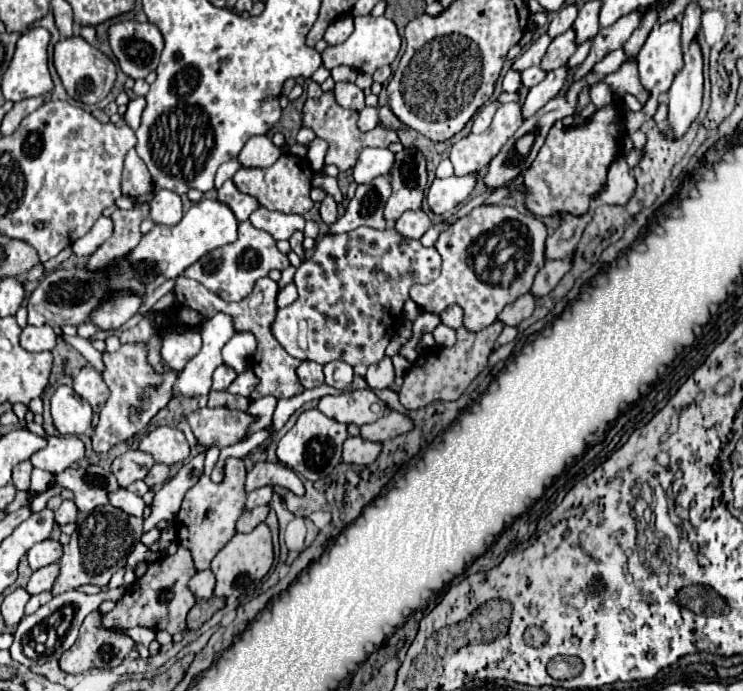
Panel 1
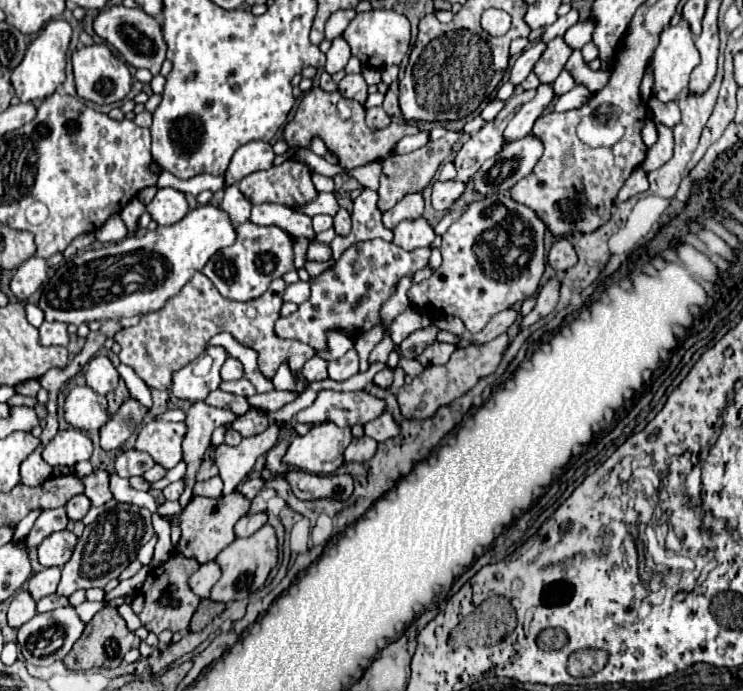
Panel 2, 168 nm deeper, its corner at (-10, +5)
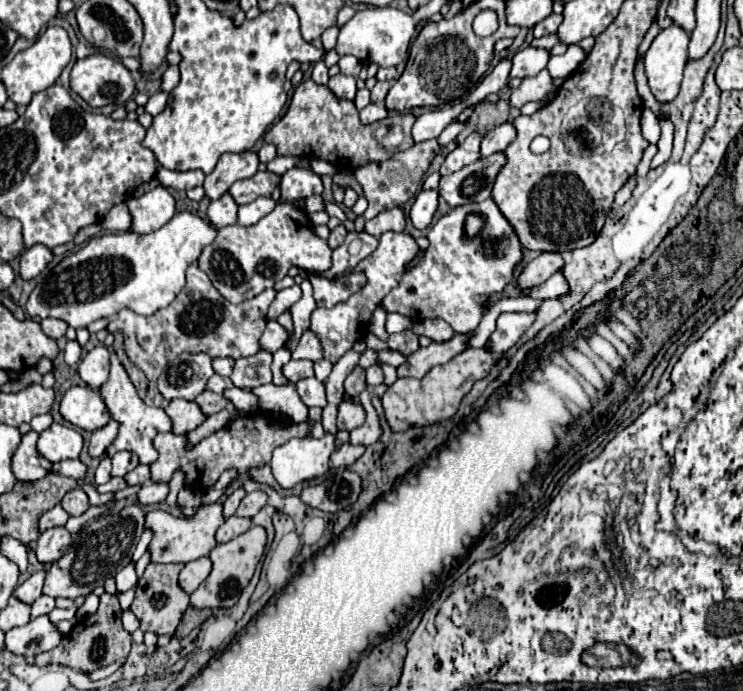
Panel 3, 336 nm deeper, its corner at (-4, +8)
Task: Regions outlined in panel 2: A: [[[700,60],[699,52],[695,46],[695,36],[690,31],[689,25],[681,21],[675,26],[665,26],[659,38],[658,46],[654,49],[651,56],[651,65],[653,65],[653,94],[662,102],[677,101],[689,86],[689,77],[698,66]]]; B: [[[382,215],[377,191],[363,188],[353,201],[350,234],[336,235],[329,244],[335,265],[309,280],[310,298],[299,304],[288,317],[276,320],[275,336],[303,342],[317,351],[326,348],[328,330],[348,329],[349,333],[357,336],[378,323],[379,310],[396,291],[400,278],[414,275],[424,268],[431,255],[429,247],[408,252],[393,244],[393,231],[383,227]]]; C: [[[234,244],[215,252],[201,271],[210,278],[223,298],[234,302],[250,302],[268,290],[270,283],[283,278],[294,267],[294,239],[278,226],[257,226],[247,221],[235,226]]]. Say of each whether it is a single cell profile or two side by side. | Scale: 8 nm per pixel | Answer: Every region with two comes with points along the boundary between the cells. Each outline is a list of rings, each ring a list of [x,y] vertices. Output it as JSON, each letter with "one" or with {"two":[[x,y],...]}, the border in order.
{"A":"one","B":{"two":[[390,241],[374,238],[355,243],[337,260],[337,263]]},"C":"one"}

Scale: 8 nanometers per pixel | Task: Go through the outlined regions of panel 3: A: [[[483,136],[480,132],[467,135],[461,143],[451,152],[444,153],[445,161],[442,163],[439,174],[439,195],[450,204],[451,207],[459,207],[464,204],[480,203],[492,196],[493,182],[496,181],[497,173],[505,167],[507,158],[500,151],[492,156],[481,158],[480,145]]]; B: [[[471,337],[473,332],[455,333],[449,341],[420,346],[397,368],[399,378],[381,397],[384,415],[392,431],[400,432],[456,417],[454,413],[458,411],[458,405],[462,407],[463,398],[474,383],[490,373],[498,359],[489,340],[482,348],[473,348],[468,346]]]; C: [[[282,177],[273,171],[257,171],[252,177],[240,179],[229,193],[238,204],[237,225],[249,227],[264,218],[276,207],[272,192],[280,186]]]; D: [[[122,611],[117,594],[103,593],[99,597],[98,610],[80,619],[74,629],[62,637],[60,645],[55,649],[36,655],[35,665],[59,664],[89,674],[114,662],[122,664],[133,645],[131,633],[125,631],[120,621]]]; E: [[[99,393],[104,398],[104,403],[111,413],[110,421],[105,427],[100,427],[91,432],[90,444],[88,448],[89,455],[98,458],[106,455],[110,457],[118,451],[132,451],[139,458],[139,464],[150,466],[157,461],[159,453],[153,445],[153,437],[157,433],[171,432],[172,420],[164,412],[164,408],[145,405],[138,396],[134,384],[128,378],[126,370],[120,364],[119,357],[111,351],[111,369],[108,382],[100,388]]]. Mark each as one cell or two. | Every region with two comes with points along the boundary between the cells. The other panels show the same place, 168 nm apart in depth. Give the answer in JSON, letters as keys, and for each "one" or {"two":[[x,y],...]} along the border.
{"A":{"two":[[480,158],[450,174],[441,176]]},"B":{"two":[[469,347],[446,362],[432,366],[420,378],[407,376],[399,378]]},"C":{"two":[[270,196],[258,196],[239,206]]},"D":"one","E":{"two":[[111,418],[116,421],[118,430],[113,441],[107,447],[106,454]]}}

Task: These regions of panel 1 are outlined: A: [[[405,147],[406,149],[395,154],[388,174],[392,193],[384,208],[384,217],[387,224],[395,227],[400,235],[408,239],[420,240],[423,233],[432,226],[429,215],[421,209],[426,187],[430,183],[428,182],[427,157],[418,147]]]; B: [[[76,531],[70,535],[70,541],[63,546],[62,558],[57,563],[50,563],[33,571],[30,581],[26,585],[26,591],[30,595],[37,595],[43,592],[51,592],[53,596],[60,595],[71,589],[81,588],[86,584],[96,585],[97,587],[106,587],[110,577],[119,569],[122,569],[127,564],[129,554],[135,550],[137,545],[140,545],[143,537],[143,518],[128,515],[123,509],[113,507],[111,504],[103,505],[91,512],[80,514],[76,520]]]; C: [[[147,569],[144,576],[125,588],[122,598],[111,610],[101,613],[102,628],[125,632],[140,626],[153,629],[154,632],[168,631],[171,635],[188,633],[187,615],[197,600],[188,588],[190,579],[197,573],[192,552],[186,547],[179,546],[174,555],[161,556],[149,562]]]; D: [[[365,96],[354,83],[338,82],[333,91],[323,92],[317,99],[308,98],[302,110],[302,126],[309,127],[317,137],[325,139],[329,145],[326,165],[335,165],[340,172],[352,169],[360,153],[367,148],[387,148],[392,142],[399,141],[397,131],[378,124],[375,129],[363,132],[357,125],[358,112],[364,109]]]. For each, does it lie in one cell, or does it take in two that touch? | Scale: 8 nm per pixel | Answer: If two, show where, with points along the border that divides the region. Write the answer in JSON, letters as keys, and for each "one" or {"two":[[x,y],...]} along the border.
{"A":{"two":[[420,209],[416,208],[405,211],[391,224]]},"B":{"two":[[59,562],[59,573],[53,582],[51,591]]},"C":"one","D":{"two":[[333,91],[335,99],[342,106],[357,112]]}}

